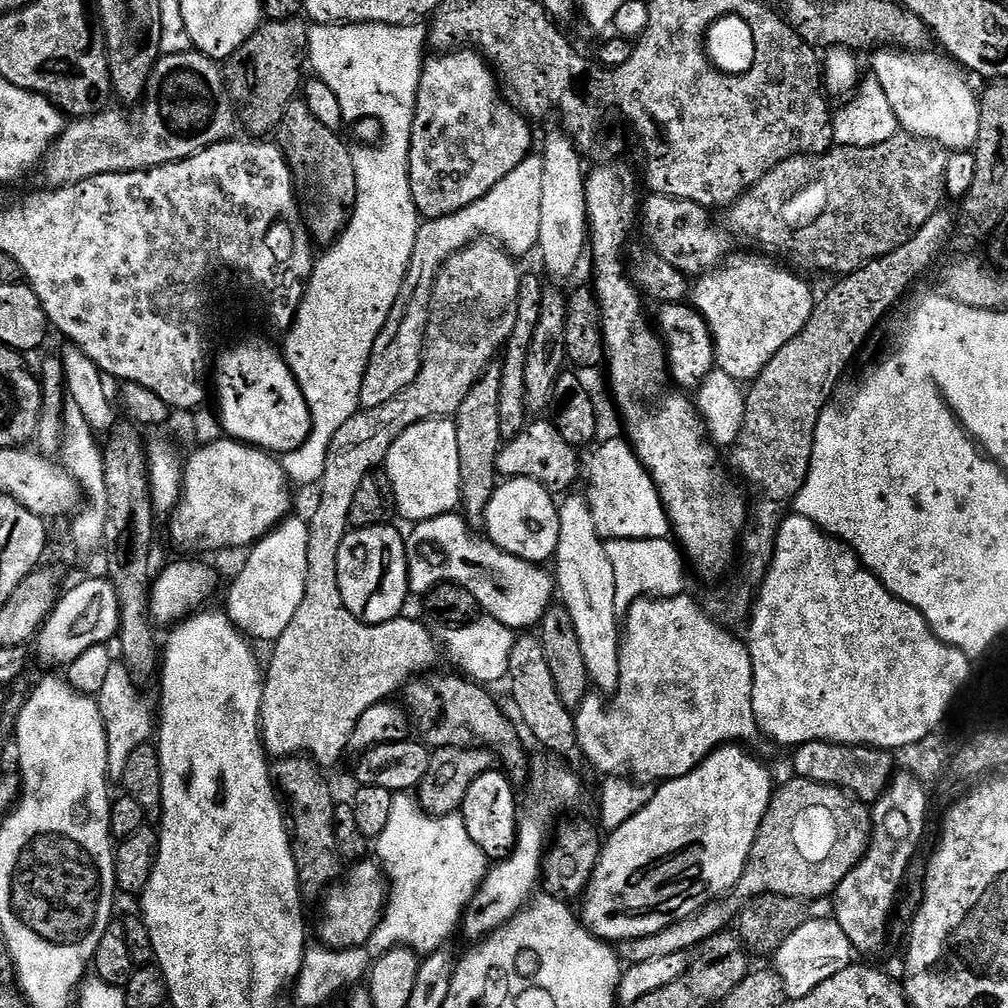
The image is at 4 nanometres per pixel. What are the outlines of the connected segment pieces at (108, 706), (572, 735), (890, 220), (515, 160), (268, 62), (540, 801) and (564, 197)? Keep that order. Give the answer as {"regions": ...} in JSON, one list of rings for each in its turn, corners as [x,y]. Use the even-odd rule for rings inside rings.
{"regions":[[[[123,662],[109,663],[107,665],[102,690],[98,695],[100,717],[104,719],[106,742],[108,743],[108,774],[113,781],[124,779],[126,761],[130,754],[138,750],[138,746],[149,743],[154,736],[154,712],[148,709],[146,701],[140,697],[137,681],[133,680],[128,667]]],[[[517,635],[514,650],[510,650],[507,679],[512,680],[512,700],[520,711],[519,723],[528,727],[529,734],[548,751],[545,753],[565,761],[579,761],[581,754],[576,746],[576,718],[573,709],[567,708],[558,698],[554,678],[550,675],[550,666],[546,663],[546,650],[542,650],[539,635]]],[[[903,130],[897,131],[895,136],[886,138],[886,142],[882,142],[878,146],[870,146],[869,148],[833,146],[821,156],[795,156],[782,162],[774,170],[770,170],[770,174],[766,174],[766,178],[762,178],[754,187],[743,192],[736,199],[735,204],[731,205],[726,212],[729,224],[727,227],[737,237],[740,235],[744,240],[753,240],[754,243],[761,244],[762,247],[769,248],[772,252],[789,252],[790,255],[797,256],[798,259],[805,260],[806,263],[813,264],[814,267],[821,268],[824,272],[840,272],[836,274],[856,272],[863,264],[868,264],[872,260],[877,260],[894,250],[898,250],[898,246],[902,246],[910,237],[916,235],[917,230],[934,213],[941,211],[943,204],[940,203],[946,200],[944,188],[946,186],[948,158],[949,153],[939,144],[934,143],[933,140],[927,140],[921,136],[911,136],[909,132]]],[[[475,50],[436,54],[420,70],[414,126],[410,134],[408,181],[416,210],[424,220],[454,214],[490,194],[510,170],[533,151],[529,117],[517,112],[502,95],[502,84],[493,67]]],[[[293,18],[291,20],[268,20],[267,22],[261,23],[260,27],[246,42],[242,43],[242,46],[238,50],[234,50],[231,57],[228,60],[223,61],[222,71],[224,73],[224,82],[228,86],[228,95],[232,97],[232,103],[236,105],[239,115],[242,117],[242,124],[249,128],[251,135],[256,138],[267,137],[267,132],[275,133],[280,127],[282,118],[286,114],[286,106],[294,99],[297,99],[298,93],[302,88],[302,79],[300,75],[303,74],[304,68],[306,72],[306,57],[308,55],[308,30],[309,25],[305,23],[303,19]]],[[[552,758],[544,759],[548,760],[540,760],[537,764],[535,761],[531,765],[530,774],[534,776],[532,792],[536,797],[533,798],[528,813],[519,817],[516,845],[512,854],[499,861],[498,867],[489,867],[487,878],[480,883],[480,888],[476,891],[476,899],[468,905],[468,911],[464,914],[462,932],[465,932],[472,942],[479,942],[490,933],[497,932],[502,925],[509,924],[533,899],[537,891],[535,888],[538,888],[538,881],[542,876],[544,853],[550,844],[548,827],[552,824],[552,815],[562,811],[567,804],[574,803],[580,796],[580,780],[570,769],[563,768],[568,766]]],[[[563,131],[552,132],[544,140],[542,155],[544,165],[542,166],[542,230],[540,231],[540,242],[538,245],[538,256],[544,259],[548,272],[552,276],[568,276],[576,268],[580,255],[585,255],[586,245],[590,240],[588,230],[588,199],[584,193],[586,187],[586,168],[580,161],[581,149],[574,143],[573,137]]]]}

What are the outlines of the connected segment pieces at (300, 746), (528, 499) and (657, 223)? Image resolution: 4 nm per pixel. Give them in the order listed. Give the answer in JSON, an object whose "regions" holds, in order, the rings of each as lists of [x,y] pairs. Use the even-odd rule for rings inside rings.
{"regions":[[[[488,238],[473,240],[442,264],[432,287],[428,329],[424,335],[424,361],[420,364],[414,382],[390,402],[357,412],[350,418],[350,422],[346,422],[346,426],[342,426],[342,430],[338,430],[338,434],[334,434],[324,479],[318,485],[320,501],[308,520],[310,566],[306,574],[306,594],[302,598],[302,606],[298,606],[298,614],[294,614],[294,622],[286,626],[286,634],[274,642],[273,648],[276,649],[272,652],[272,661],[266,664],[260,707],[260,738],[269,757],[307,754],[321,769],[329,770],[343,758],[344,751],[349,751],[354,726],[358,718],[370,710],[370,706],[385,703],[395,697],[392,695],[396,691],[397,695],[417,674],[428,674],[435,669],[432,667],[436,664],[437,641],[418,621],[397,618],[385,624],[364,624],[344,608],[342,594],[338,590],[338,546],[342,546],[344,537],[350,531],[350,502],[354,502],[358,482],[362,482],[364,476],[385,463],[387,452],[395,439],[408,427],[423,420],[455,417],[466,394],[470,394],[470,386],[478,382],[478,378],[508,343],[518,322],[522,272],[516,269],[516,264],[517,261],[499,243]]],[[[505,479],[490,498],[490,506],[484,513],[487,539],[504,552],[528,560],[531,564],[543,565],[551,561],[556,554],[560,533],[560,510],[557,501],[552,501],[552,496],[549,489],[533,480]]],[[[652,194],[647,198],[644,208],[642,204],[642,216],[644,212],[644,232],[652,243],[648,244],[651,251],[664,258],[675,270],[684,272],[689,278],[699,278],[721,267],[733,255],[733,237],[723,227],[720,229],[712,224],[708,217],[711,215],[700,204],[673,196]]]]}

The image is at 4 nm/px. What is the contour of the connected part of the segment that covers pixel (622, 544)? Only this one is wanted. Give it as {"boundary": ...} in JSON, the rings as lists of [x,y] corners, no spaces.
{"boundary":[[[609,539],[606,547],[610,566],[614,566],[614,590],[616,591],[614,602],[617,613],[627,613],[629,606],[636,600],[679,596],[685,591],[684,568],[686,569],[686,564],[682,559],[681,549],[671,539]]]}

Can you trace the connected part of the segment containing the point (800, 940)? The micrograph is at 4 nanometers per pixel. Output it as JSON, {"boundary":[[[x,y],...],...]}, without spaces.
{"boundary":[[[809,918],[805,924],[798,926],[798,930],[794,930],[794,934],[790,934],[790,938],[786,938],[786,942],[782,942],[780,949],[774,954],[775,960],[774,971],[780,977],[785,997],[793,1001],[822,986],[826,978],[834,978],[838,970],[846,970],[853,963],[854,949],[850,938],[846,938],[842,926],[838,926],[835,919]]]}

